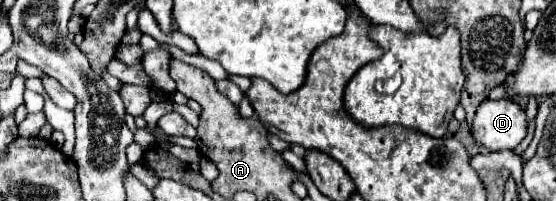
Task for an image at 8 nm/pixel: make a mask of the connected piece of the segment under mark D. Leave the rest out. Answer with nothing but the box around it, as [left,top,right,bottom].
[474,99,526,151]

